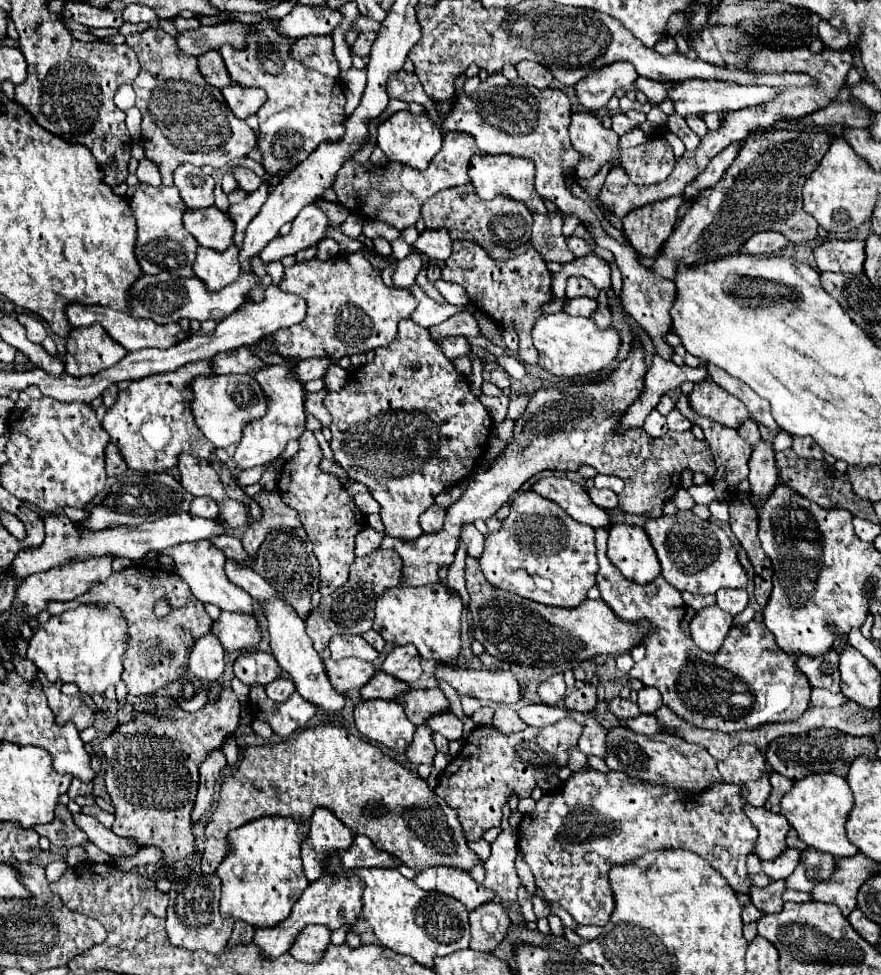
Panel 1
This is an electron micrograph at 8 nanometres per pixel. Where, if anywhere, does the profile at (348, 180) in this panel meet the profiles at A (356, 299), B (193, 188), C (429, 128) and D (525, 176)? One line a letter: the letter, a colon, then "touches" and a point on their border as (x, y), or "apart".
A: apart
B: apart
C: touches (416, 167)
D: touches (468, 167)

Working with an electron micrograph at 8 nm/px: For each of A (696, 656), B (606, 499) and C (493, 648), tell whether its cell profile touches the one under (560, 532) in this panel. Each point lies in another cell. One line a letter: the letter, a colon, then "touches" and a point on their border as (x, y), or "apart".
A: touches (596, 556)
B: apart
C: touches (526, 597)

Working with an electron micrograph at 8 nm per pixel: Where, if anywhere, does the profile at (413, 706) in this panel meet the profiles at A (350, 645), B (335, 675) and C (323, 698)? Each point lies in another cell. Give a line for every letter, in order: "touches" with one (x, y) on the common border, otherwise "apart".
A: apart
B: apart
C: apart

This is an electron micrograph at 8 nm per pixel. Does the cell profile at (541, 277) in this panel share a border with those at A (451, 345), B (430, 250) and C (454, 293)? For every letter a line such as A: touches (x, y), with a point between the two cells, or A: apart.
A: apart
B: touches (451, 250)
C: touches (459, 285)

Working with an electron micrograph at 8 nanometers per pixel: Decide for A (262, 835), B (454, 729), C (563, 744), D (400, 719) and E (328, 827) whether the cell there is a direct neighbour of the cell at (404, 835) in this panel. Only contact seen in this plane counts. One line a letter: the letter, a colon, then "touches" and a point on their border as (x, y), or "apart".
A: touches (253, 820)
B: apart
C: touches (454, 810)
D: touches (371, 741)
E: touches (335, 815)

